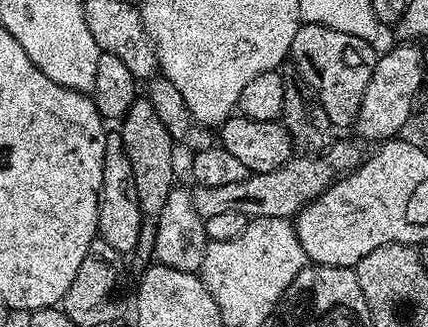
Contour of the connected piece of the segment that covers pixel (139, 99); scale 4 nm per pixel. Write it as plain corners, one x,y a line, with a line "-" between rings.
143,95
136,96
135,102
131,104
129,111
123,117
121,132
123,134
123,150
125,155
129,155
129,167
133,167
133,183
137,186
137,203
141,207
144,216
141,223
137,253
143,257
150,258
155,251
156,219
161,215
161,211
169,199
169,191
177,188
177,181
175,181
175,152
177,152
177,146
171,140
169,131
165,131
165,123
161,123
153,103
149,103
146,96

